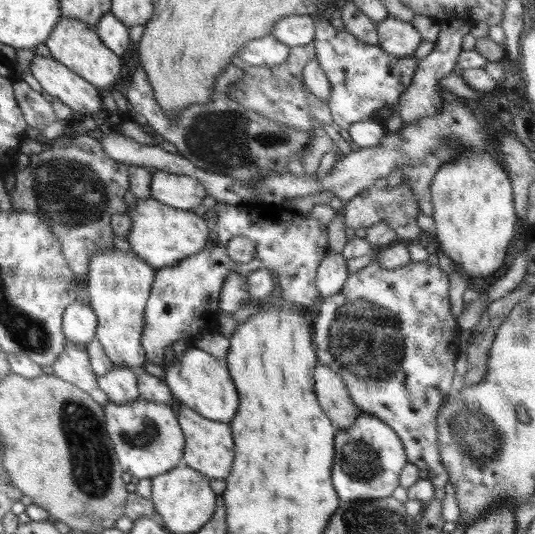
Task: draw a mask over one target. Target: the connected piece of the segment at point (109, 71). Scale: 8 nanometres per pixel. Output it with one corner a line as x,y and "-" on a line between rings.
61,17
44,44
49,48
51,57
76,72
95,88
108,92
115,86
115,80
119,78
121,72
120,56
103,44
93,26
76,18

